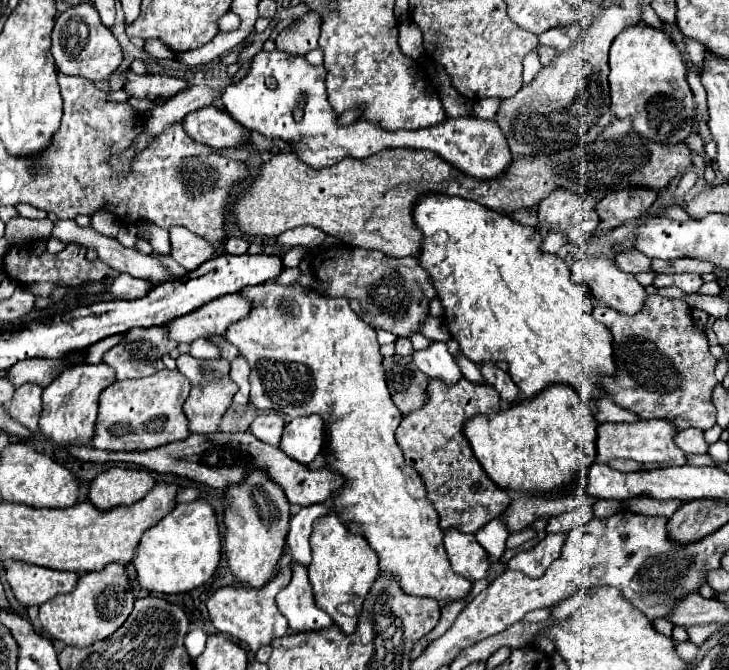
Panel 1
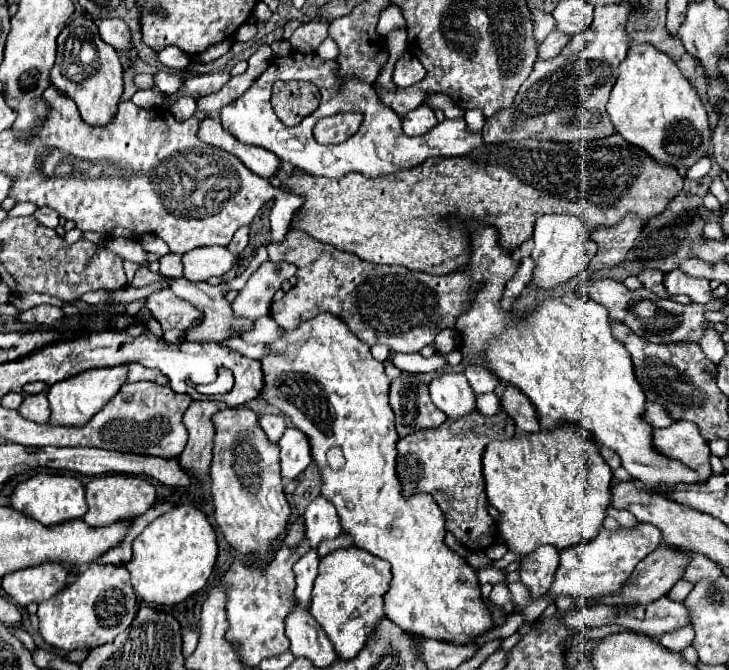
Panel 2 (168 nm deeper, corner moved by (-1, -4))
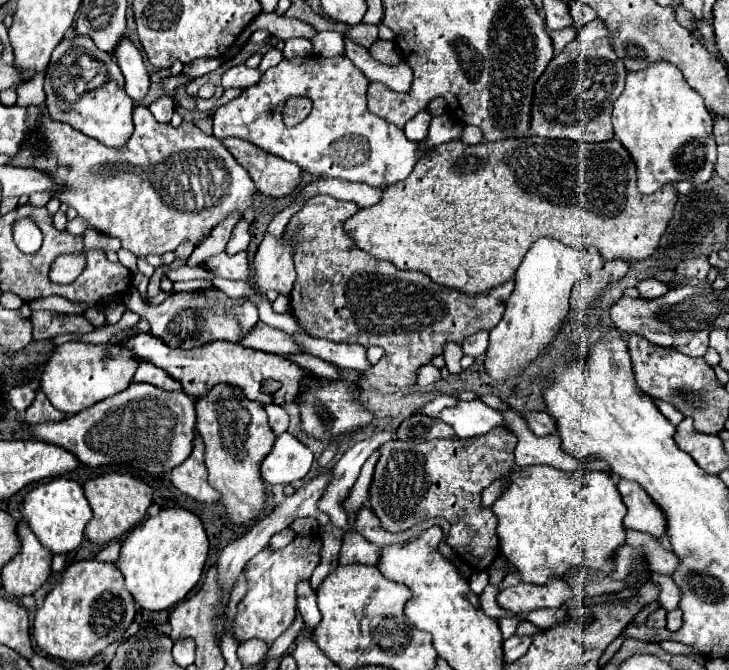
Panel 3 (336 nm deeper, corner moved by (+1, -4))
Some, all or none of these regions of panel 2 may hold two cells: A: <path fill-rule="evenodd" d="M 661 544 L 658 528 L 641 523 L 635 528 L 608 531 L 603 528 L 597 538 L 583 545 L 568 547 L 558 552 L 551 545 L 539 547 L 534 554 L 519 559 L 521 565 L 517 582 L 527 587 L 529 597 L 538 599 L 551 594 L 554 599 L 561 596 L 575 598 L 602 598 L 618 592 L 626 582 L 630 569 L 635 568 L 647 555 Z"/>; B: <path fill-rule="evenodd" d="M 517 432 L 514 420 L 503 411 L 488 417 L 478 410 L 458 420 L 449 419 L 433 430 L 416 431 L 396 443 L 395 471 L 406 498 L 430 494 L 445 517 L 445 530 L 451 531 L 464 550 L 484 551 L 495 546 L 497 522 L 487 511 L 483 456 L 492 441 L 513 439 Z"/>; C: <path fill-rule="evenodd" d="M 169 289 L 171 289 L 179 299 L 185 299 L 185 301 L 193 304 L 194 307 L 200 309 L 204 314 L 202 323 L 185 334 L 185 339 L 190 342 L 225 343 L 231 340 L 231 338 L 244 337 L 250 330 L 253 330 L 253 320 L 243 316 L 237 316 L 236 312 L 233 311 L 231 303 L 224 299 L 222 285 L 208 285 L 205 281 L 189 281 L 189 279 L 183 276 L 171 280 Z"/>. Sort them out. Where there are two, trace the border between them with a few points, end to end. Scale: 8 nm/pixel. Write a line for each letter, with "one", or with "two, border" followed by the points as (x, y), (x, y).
A: two, border (559, 552), (558, 566), (554, 573), (552, 585), (548, 590), (549, 593)
B: one
C: one

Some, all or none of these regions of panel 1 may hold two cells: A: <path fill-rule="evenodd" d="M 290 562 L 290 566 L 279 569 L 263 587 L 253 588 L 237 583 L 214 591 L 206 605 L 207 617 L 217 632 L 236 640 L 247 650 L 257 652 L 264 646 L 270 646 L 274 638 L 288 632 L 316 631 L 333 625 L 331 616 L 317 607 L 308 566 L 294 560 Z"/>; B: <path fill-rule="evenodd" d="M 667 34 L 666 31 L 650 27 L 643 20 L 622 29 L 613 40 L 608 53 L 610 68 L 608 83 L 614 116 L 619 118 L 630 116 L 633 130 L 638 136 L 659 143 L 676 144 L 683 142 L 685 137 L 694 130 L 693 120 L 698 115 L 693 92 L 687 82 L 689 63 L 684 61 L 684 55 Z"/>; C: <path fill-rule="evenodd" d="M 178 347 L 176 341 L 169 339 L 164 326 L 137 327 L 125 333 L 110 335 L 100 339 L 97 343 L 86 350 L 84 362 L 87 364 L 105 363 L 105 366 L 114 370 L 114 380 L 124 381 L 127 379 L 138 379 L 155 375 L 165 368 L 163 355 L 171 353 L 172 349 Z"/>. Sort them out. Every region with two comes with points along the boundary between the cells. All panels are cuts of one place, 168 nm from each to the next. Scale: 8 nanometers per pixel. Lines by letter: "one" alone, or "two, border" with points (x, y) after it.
A: two, border (290, 566), (290, 579), (275, 596), (275, 604), (286, 618), (290, 631)
B: one
C: two, border (124, 333), (101, 357), (102, 361)

